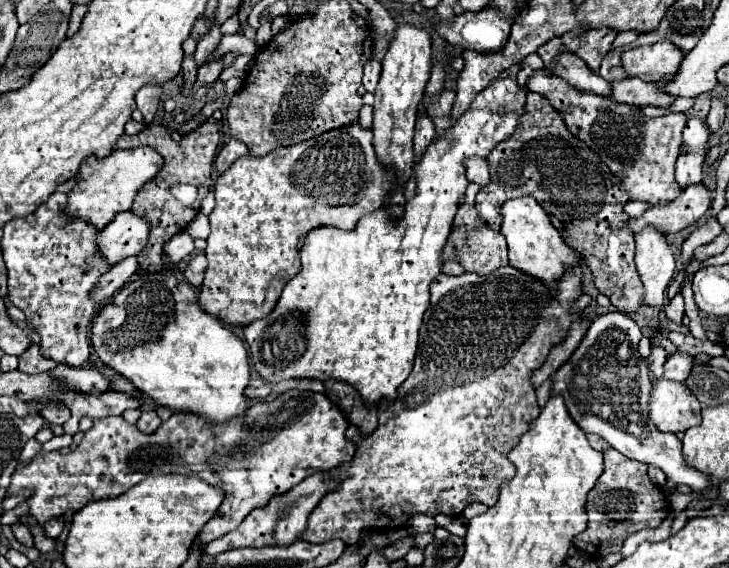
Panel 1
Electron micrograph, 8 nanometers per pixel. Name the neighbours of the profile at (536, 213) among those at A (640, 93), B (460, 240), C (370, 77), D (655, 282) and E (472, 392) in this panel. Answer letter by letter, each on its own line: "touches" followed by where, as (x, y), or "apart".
A: apart
B: touches (506, 245)
C: apart
D: apart
E: touches (540, 279)

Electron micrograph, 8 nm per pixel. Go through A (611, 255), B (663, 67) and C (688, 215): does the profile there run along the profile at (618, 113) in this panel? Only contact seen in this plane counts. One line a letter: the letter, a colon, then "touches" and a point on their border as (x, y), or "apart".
A: touches (583, 141)
B: apart
C: touches (668, 201)

